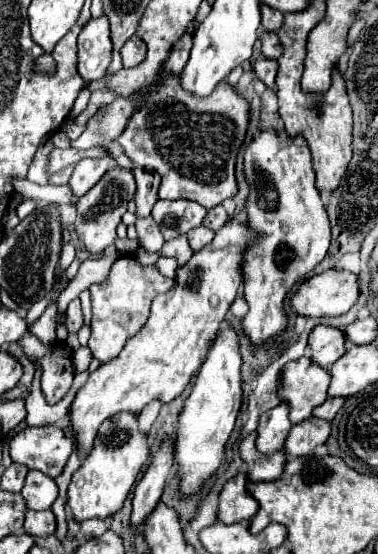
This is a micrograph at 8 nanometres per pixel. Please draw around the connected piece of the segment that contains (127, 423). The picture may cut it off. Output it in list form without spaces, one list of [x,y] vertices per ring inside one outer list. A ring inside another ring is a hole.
[[[119,413],[119,417],[111,417],[111,421],[105,421],[99,427],[91,453],[73,473],[69,483],[67,505],[71,507],[75,521],[81,523],[93,517],[105,519],[123,507],[123,501],[127,499],[141,467],[149,457],[149,441],[147,435],[139,429],[137,419],[139,415],[135,413]]]

